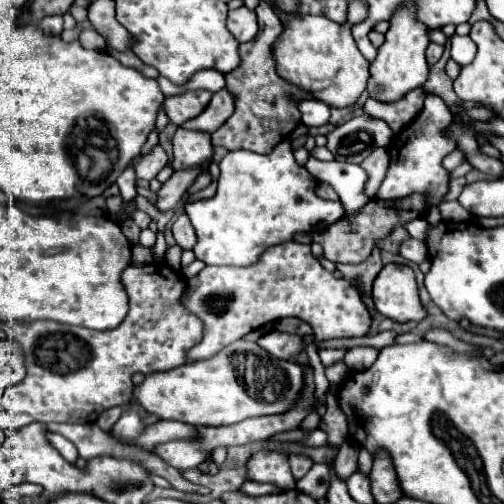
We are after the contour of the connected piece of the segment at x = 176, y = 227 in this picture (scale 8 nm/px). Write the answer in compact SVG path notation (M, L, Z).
M181 213L181 215L175 219L171 231L173 231L175 243L177 243L181 249L193 249L193 245L197 243L193 225L191 225L191 221L189 221L189 217L187 217L185 213Z

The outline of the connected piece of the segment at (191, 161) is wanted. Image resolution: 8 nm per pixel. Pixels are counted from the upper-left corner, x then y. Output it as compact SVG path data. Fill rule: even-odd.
M183 127L177 129L173 137L173 167L175 171L181 169L199 169L213 159L213 145L211 135L201 131L185 131Z

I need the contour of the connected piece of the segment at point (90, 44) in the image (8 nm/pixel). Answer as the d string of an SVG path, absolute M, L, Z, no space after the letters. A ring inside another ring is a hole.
M93 30L83 31L78 40L87 49L104 50L106 48L106 42L103 37Z

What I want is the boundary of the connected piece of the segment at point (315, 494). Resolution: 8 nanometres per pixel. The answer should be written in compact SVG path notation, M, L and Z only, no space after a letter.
M314 463L311 471L297 481L297 489L307 493L313 499L323 499L329 489L330 478L329 471L331 464L329 463Z

